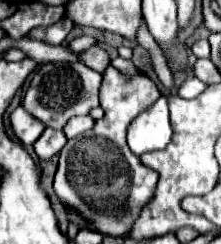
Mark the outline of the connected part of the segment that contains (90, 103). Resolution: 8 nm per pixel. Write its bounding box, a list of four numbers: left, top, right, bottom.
[22,63,102,129]

